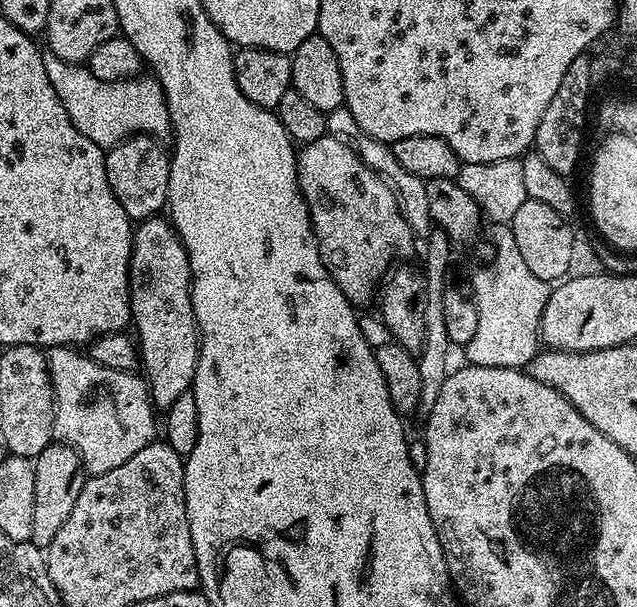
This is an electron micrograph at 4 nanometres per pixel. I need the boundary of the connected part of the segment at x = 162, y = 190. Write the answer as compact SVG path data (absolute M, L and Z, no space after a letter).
M137 133L119 141L104 155L106 179L110 183L110 191L114 191L114 199L122 203L122 211L126 211L126 215L134 223L163 214L168 204L170 153L160 144L157 138L150 137L147 133Z

